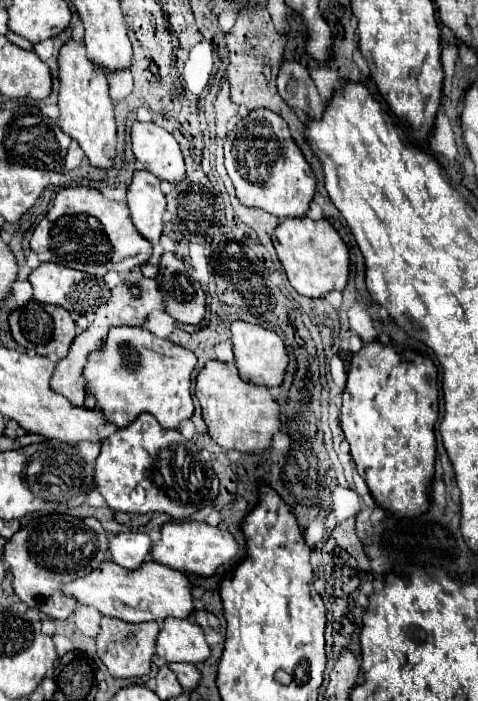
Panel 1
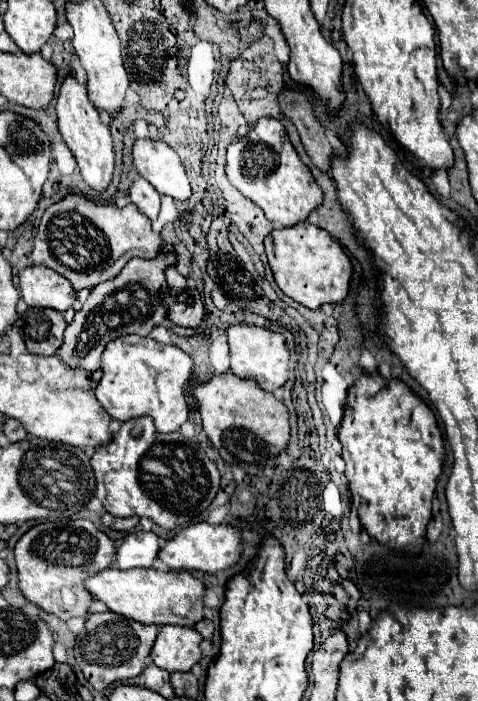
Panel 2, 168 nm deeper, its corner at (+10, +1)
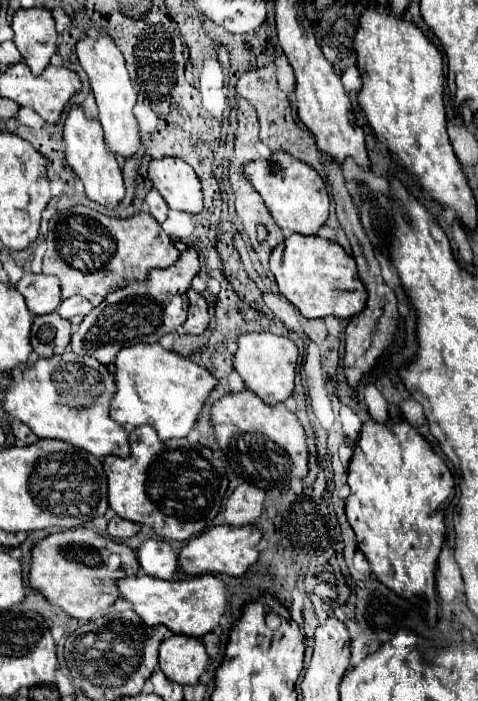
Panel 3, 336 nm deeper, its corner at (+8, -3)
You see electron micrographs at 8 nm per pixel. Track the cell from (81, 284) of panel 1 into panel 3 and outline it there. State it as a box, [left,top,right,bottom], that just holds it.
[15,274,61,314]

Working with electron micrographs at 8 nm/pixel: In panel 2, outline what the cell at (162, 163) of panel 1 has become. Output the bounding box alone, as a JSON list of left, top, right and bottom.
[133,140,191,200]

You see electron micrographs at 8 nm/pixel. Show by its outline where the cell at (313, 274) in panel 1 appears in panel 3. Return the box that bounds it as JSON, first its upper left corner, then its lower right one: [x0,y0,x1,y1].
[271,234,367,318]

